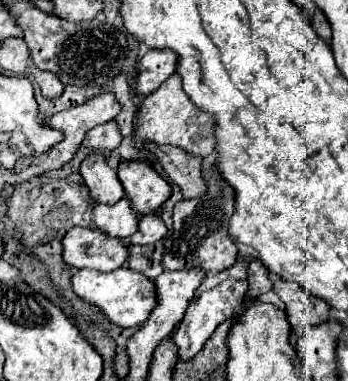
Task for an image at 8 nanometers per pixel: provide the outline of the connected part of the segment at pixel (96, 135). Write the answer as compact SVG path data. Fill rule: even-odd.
M112 120L112 122L106 122L106 124L102 124L102 126L92 128L92 130L88 132L88 136L84 138L82 144L84 144L88 150L112 152L112 150L116 150L116 148L120 146L120 142L122 142L122 134L120 134L116 122Z

